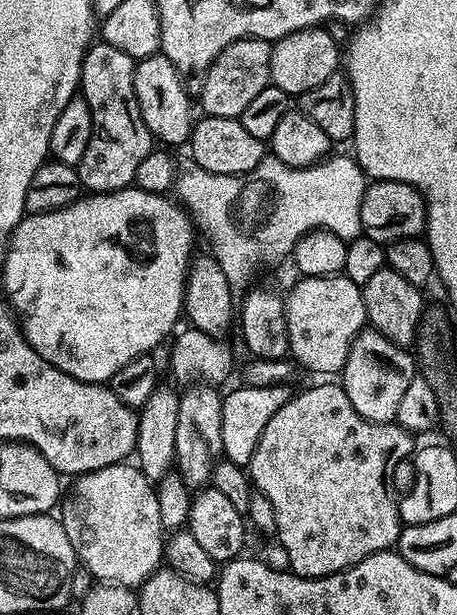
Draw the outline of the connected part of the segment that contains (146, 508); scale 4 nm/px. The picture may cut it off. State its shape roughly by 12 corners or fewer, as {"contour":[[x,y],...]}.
{"contour":[[79,475],[58,517],[79,565],[136,588],[161,565],[156,486]]}

